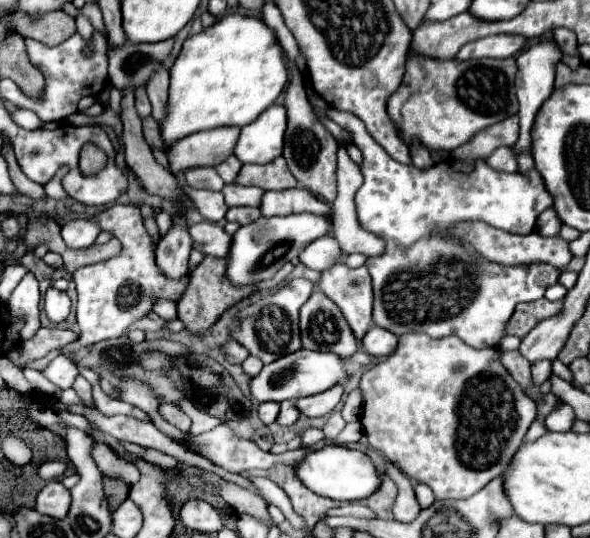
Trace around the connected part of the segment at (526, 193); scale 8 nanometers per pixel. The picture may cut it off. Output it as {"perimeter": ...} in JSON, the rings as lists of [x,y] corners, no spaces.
{"perimeter":[[[333,107],[325,115],[351,133],[353,143],[363,153],[361,173],[365,183],[355,195],[357,217],[365,231],[375,233],[387,243],[385,255],[371,257],[365,263],[373,279],[375,325],[395,335],[457,335],[475,349],[497,347],[505,337],[505,325],[517,303],[541,299],[545,289],[559,279],[561,271],[539,263],[501,267],[481,259],[473,249],[453,243],[447,237],[447,229],[459,221],[485,221],[509,233],[531,233],[533,221],[553,205],[541,175],[535,169],[531,171],[533,177],[501,173],[491,169],[485,159],[447,159],[427,171],[401,165],[371,139],[363,121],[355,115]]]}

